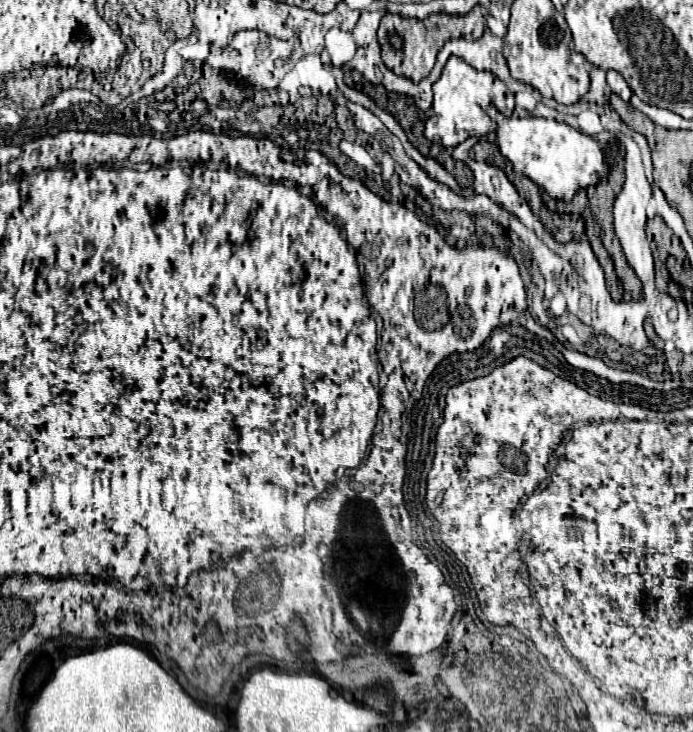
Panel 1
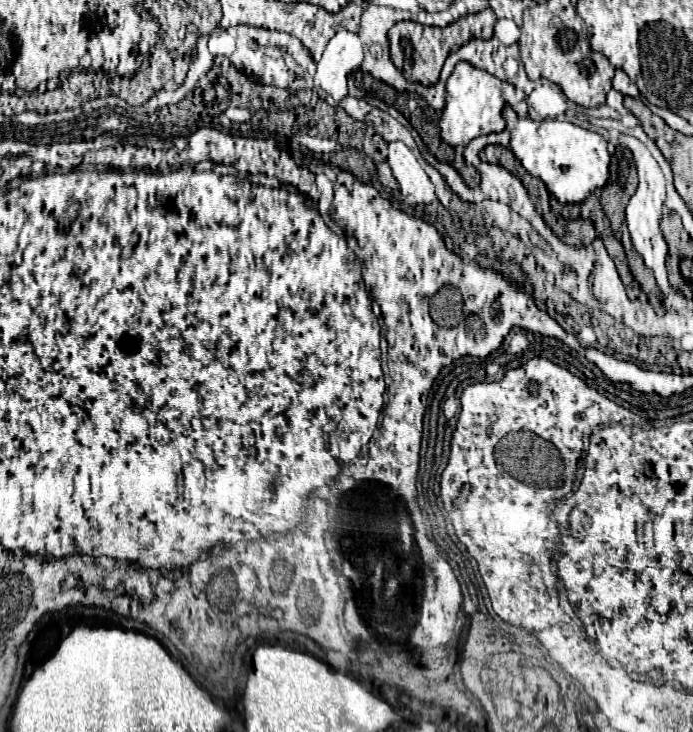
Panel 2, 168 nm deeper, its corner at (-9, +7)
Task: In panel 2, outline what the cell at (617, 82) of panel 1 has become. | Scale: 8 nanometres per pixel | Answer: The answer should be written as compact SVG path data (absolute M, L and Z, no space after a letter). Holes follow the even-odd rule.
M617 68L617 70L615 70L613 88L615 88L617 92L621 92L623 96L633 96L633 98L639 98L639 90L637 90L637 86L629 80L629 76L627 76L621 68Z

